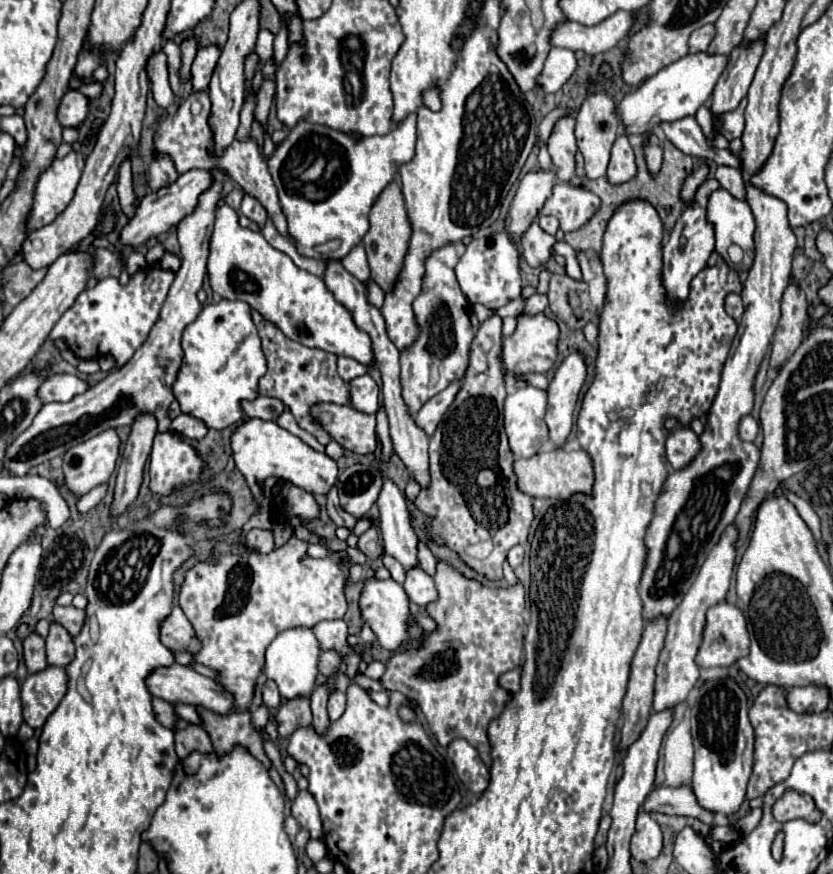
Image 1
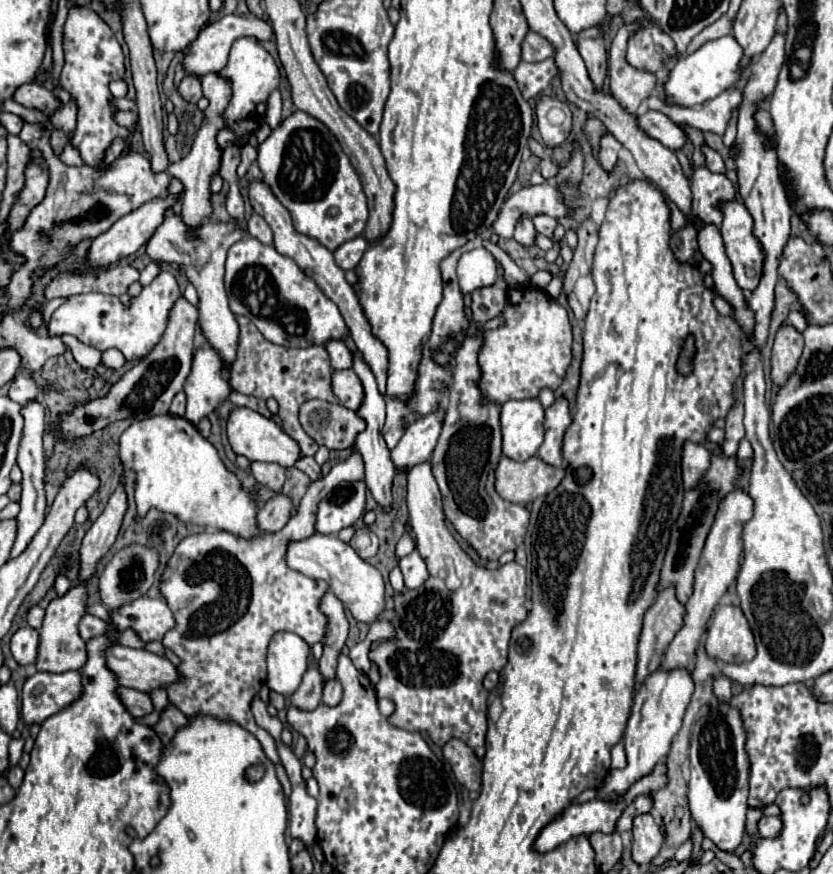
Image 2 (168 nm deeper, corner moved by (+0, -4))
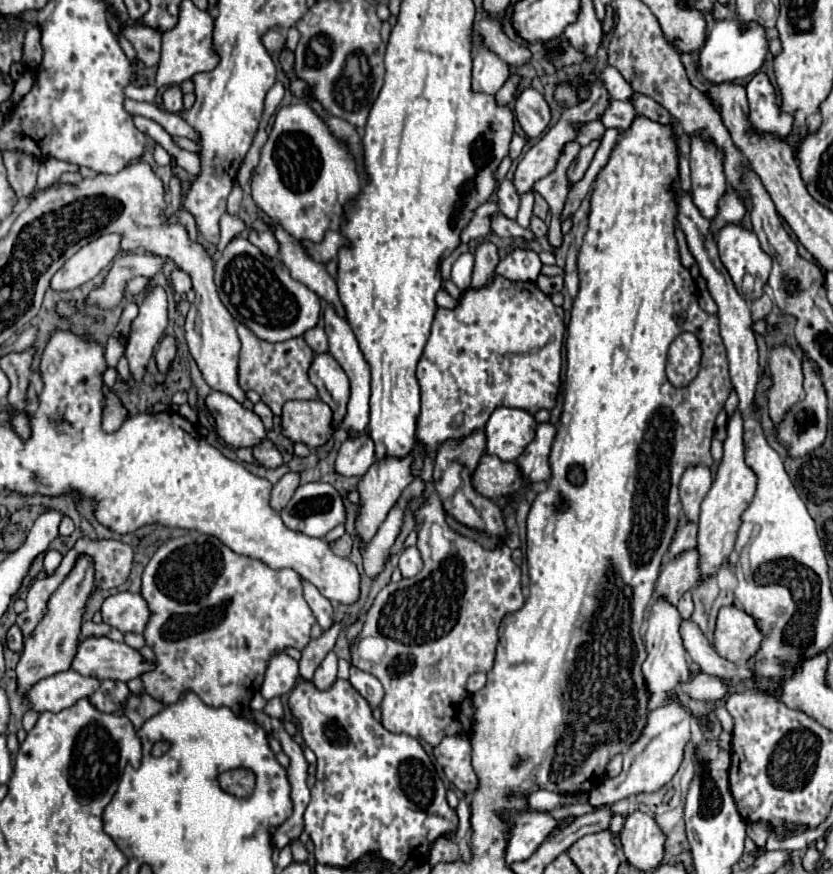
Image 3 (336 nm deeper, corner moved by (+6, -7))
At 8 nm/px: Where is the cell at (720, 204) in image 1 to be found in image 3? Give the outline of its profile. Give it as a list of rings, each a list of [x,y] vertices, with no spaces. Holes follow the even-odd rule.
[[[725,226],[725,230],[717,232],[717,246],[721,262],[731,274],[737,290],[741,292],[741,278],[751,274],[755,278],[755,290],[745,298],[759,298],[771,272],[771,258],[761,250],[753,230],[747,230],[745,226]]]

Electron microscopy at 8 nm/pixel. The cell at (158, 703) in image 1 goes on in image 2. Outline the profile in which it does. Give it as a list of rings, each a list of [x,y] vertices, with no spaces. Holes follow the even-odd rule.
[[[117,687],[117,695],[119,695],[121,703],[127,707],[127,711],[133,717],[143,717],[143,715],[151,713],[151,709],[153,709],[151,699],[149,699],[147,693],[141,693],[141,691],[135,691],[135,689],[127,689],[127,687]]]

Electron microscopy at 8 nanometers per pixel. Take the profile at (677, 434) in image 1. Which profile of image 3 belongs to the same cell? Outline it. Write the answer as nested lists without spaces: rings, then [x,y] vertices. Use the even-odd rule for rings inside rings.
[[[689,466],[683,472],[679,492],[683,502],[683,512],[687,520],[699,520],[699,506],[711,488],[711,470],[707,466]]]

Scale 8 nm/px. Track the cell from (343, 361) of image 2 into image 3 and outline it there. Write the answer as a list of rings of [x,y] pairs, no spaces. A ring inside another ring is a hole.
[[[315,326],[313,330],[307,330],[303,338],[313,348],[315,354],[327,354],[329,352],[329,344],[327,344],[327,336],[325,336],[323,326]]]

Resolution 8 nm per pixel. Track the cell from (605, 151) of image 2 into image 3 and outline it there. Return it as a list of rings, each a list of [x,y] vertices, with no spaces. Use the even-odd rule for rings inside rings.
[[[589,122],[589,124],[583,124],[581,130],[579,130],[579,136],[577,136],[577,142],[581,146],[587,146],[589,142],[593,140],[601,140],[603,134],[605,134],[605,126],[601,126],[601,122]]]

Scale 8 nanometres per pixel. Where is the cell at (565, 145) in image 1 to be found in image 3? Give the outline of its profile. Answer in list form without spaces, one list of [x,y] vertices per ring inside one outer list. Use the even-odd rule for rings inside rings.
[[[527,88],[517,96],[515,116],[529,138],[541,138],[551,122],[551,108],[537,90]]]

